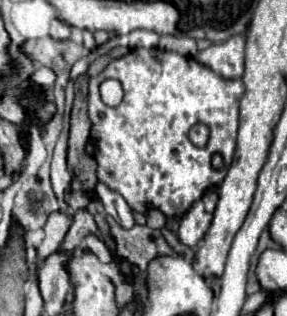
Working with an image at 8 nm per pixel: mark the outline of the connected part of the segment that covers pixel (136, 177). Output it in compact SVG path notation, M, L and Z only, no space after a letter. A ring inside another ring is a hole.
M135 49L111 61L97 77L89 79L87 95L91 119L89 139L95 147L97 179L121 193L127 205L137 213L147 215L151 209L159 209L167 219L185 215L195 203L193 197L185 193L183 179L187 171L207 173L211 187L215 187L213 167L223 166L221 155L225 167L219 171L219 183L225 177L225 169L231 167L235 135L239 135L239 101L241 113L241 97L243 99L245 91L243 76L242 81L219 77L195 59L163 49ZM109 78L119 81L124 90L119 107L107 107L99 97L99 83ZM195 123L203 123L211 131L209 143L203 149L195 147L188 137Z

